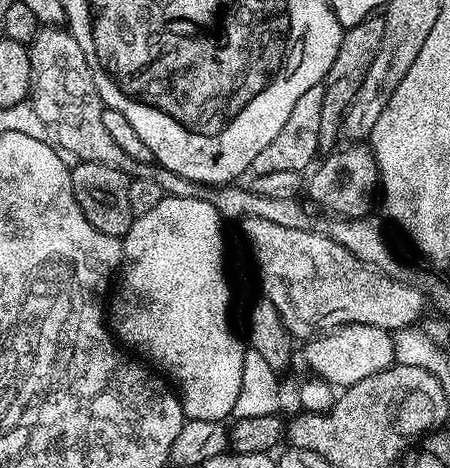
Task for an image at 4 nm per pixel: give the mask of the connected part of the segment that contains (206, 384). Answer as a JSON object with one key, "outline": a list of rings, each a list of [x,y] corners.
{"outline":[[[165,194],[162,198],[162,202],[160,202],[158,206],[154,206],[154,210],[150,210],[149,213],[142,214],[133,219],[130,230],[122,238],[124,241],[124,262],[122,265],[124,293],[121,294],[120,301],[116,304],[116,317],[114,317],[113,320],[111,317],[111,331],[114,333],[115,339],[119,341],[121,345],[127,346],[133,353],[141,352],[141,354],[136,354],[143,357],[153,369],[163,373],[163,375],[179,389],[178,395],[180,404],[184,408],[185,417],[190,420],[227,421],[227,419],[232,416],[234,402],[238,402],[238,390],[242,386],[242,366],[244,365],[244,353],[246,348],[242,343],[241,337],[239,340],[239,338],[232,333],[231,326],[228,325],[228,307],[232,304],[232,288],[228,285],[228,272],[224,269],[223,226],[225,227],[222,223],[222,218],[218,214],[218,210],[214,210],[214,206],[210,206],[210,202],[202,202],[202,198],[178,198],[177,196]]]}

